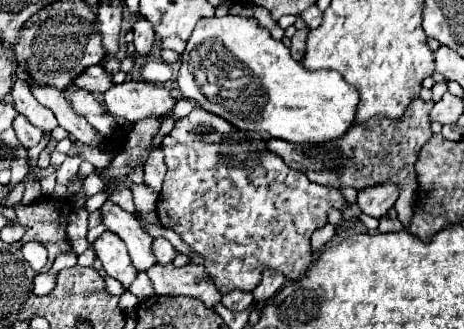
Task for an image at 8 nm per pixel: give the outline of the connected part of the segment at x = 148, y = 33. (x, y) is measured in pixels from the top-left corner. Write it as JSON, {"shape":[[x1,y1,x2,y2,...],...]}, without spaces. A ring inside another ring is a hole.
{"shape":[[138,17,134,23,134,47,140,55,146,55,152,49,154,43,154,29,150,25,150,21,146,21,146,17]]}

